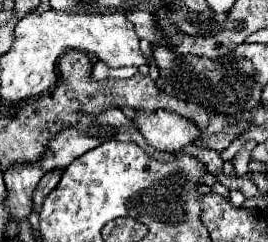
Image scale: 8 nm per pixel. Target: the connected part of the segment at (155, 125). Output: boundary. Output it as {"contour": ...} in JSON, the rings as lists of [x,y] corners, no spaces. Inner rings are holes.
{"contour":[[[135,110],[135,118],[131,122],[139,130],[139,134],[147,140],[147,144],[153,146],[159,152],[177,152],[177,150],[185,148],[187,144],[191,144],[197,138],[197,134],[199,134],[191,120],[179,116],[179,114],[171,112],[171,110],[155,110],[155,112]]]}

